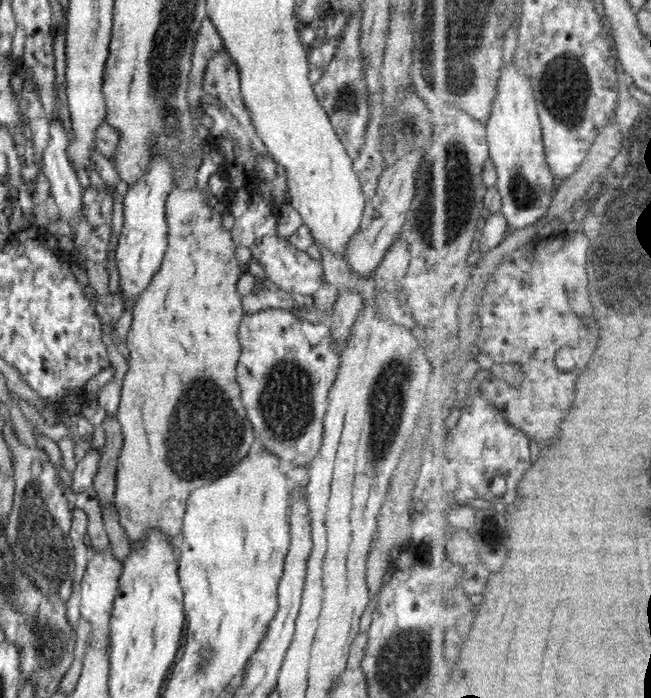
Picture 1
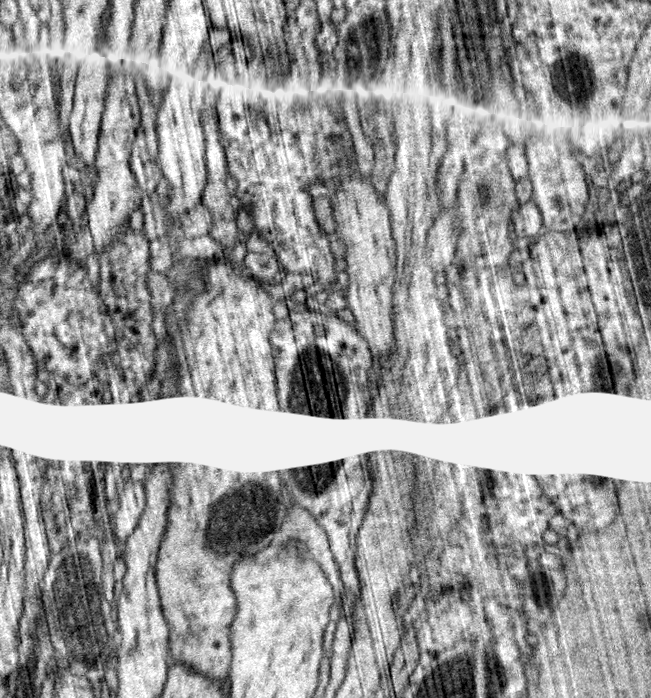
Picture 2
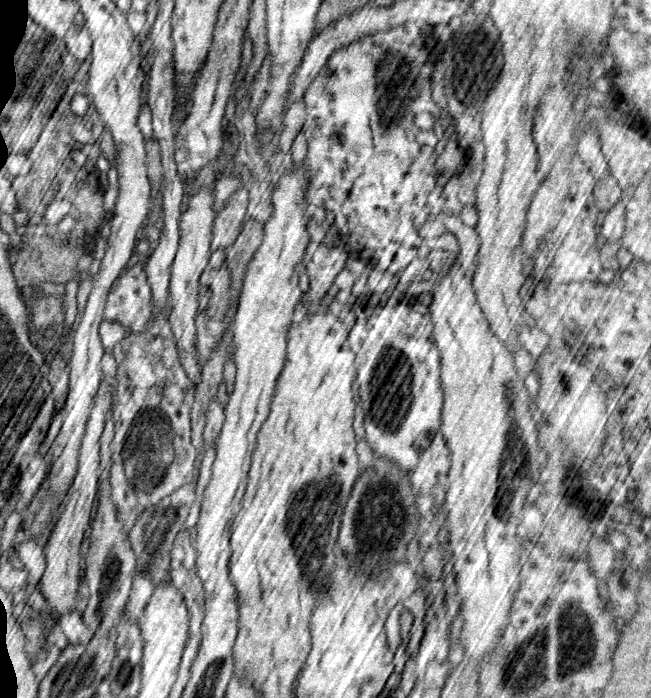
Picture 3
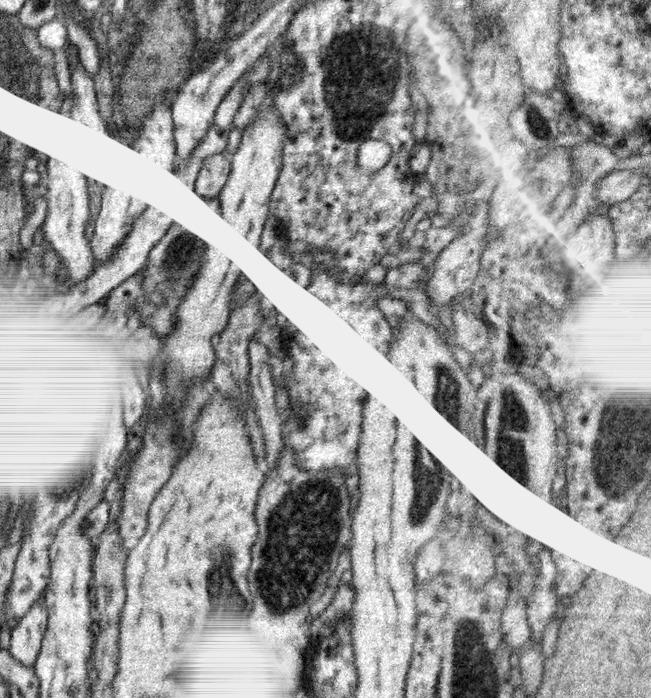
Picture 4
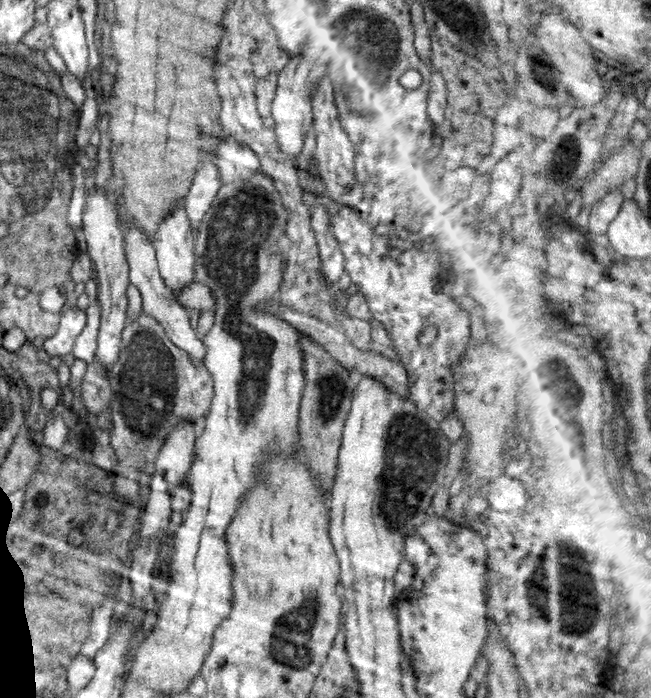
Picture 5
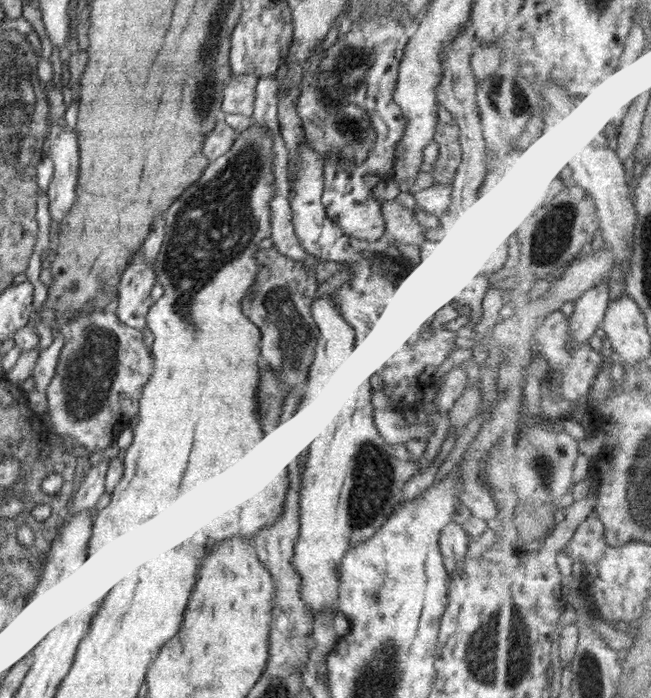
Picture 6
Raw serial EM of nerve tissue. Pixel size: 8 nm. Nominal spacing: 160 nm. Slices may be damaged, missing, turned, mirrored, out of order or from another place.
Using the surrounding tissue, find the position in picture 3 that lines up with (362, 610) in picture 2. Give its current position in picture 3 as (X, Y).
(436, 583)

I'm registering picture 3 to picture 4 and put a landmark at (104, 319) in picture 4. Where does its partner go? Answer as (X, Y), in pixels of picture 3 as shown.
(183, 296)

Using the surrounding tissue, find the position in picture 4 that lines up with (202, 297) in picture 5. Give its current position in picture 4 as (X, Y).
(139, 320)

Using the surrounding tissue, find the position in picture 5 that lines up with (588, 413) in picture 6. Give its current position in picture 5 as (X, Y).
(606, 336)

